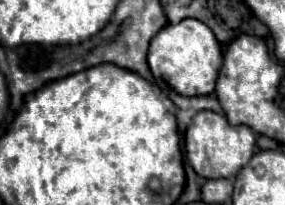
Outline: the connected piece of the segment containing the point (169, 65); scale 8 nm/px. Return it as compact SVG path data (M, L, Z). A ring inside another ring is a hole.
M184 19L176 25L166 25L158 35L150 41L148 49L148 65L154 77L162 77L176 93L194 97L194 95L210 95L216 87L218 69L222 65L222 49L214 39L210 27L206 27L198 19Z

